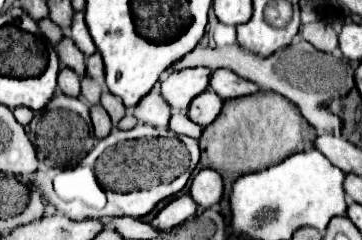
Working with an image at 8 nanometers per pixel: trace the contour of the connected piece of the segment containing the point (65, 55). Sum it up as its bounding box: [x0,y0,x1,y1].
[55,38,87,76]

